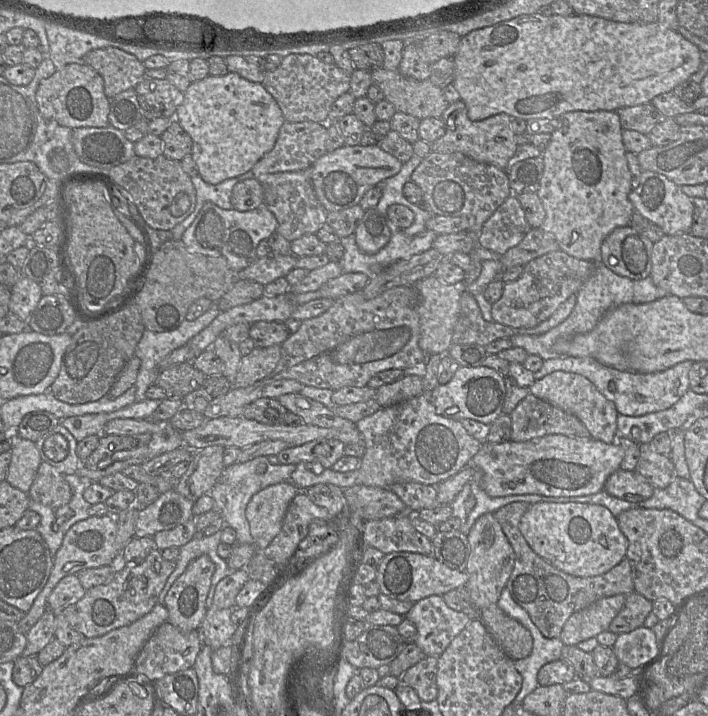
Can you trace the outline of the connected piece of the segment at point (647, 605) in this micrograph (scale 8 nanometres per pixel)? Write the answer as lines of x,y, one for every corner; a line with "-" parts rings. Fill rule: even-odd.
633,592
627,596
625,604
612,620
608,631
617,635
632,632
643,627
645,619
650,613
652,613
652,602

